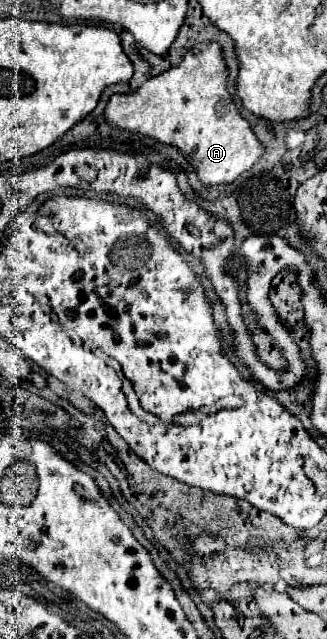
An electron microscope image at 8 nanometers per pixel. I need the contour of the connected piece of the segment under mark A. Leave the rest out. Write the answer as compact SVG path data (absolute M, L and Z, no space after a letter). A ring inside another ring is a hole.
M198 43L192 47L182 63L170 71L164 71L158 77L148 79L140 89L130 95L112 95L106 105L106 123L110 127L122 129L126 133L138 133L142 137L150 137L156 143L176 147L182 155L194 157L194 173L198 175L204 187L228 185L244 171L252 169L252 165L262 157L264 147L252 133L248 121L236 109L228 89L226 89L226 67L220 55L218 43Z

